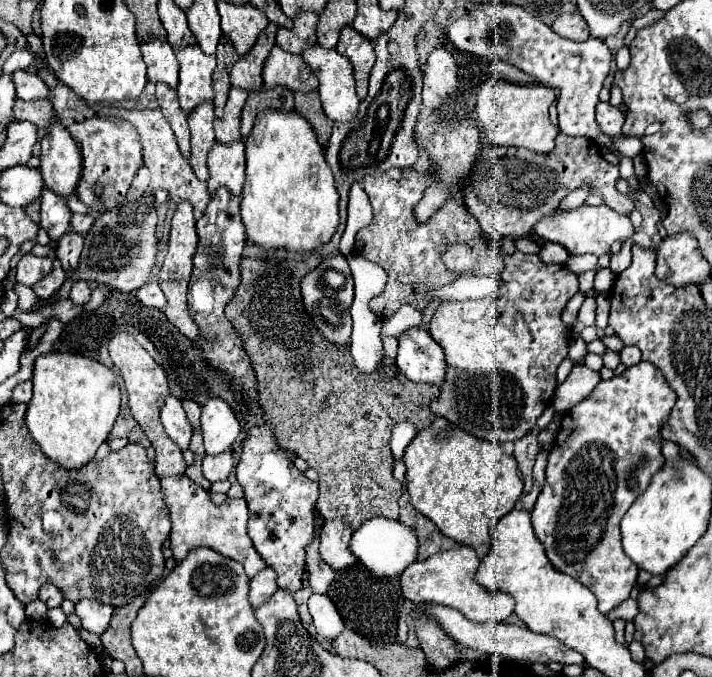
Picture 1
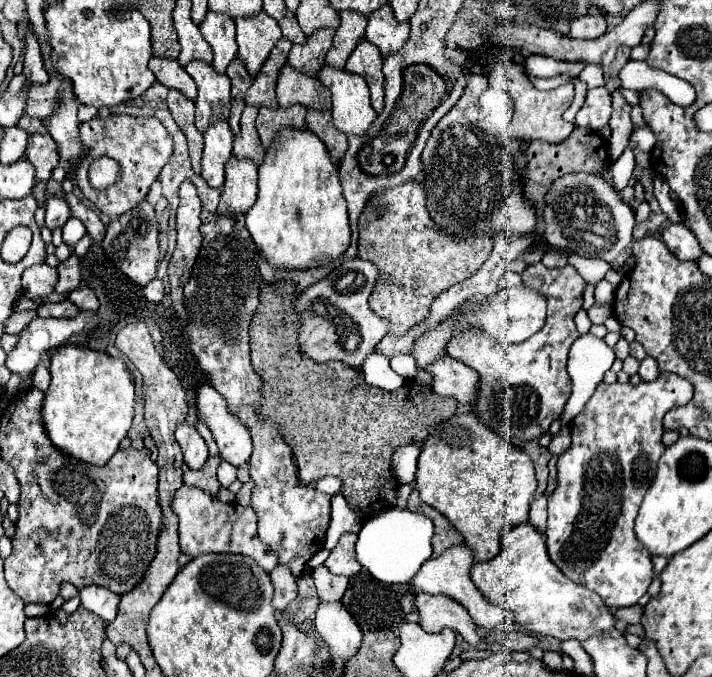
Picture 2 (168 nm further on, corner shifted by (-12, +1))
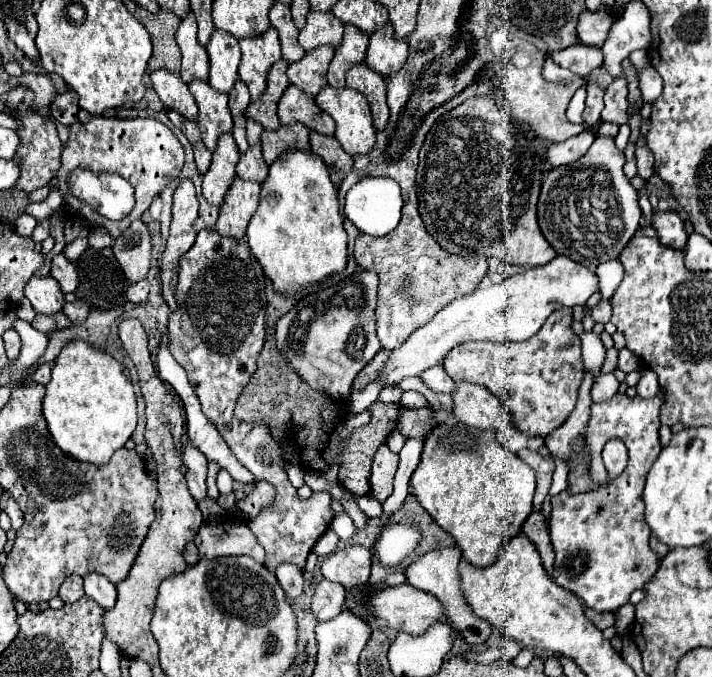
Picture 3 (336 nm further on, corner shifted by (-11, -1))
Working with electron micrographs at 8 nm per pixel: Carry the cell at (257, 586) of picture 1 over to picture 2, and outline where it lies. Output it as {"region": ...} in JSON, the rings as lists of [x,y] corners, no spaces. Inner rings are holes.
{"region":[[[276,565],[270,571],[270,579],[274,585],[274,601],[272,605],[276,609],[286,609],[298,595],[298,587],[296,587],[296,577],[290,573],[288,565]]]}

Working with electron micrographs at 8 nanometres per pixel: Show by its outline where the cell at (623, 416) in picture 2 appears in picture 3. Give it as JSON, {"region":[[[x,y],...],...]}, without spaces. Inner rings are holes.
{"region":[[[663,391],[655,395],[655,399],[639,399],[627,397],[625,393],[615,393],[609,401],[593,403],[591,405],[591,417],[585,427],[585,453],[579,457],[583,463],[587,463],[587,469],[591,471],[591,479],[595,479],[595,489],[585,491],[583,495],[567,495],[567,491],[561,491],[559,495],[551,497],[551,517],[549,517],[549,531],[551,531],[551,543],[555,551],[555,565],[551,579],[577,593],[589,609],[595,611],[611,611],[615,613],[619,607],[629,603],[629,595],[635,589],[641,589],[657,571],[659,557],[649,549],[649,527],[643,521],[643,483],[647,477],[647,471],[655,463],[661,451],[659,443],[659,409],[663,405]],[[619,437],[627,449],[629,449],[629,465],[621,473],[621,477],[611,479],[607,475],[607,469],[601,461],[603,445],[611,439]]]}

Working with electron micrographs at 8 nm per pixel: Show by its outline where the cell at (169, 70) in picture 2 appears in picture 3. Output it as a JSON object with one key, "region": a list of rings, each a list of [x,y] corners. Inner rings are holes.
{"region":[[[165,69],[151,71],[153,89],[157,91],[159,99],[165,103],[167,109],[179,111],[183,117],[195,121],[197,117],[197,103],[189,91],[189,87],[183,83],[183,79],[177,73],[167,73]]]}

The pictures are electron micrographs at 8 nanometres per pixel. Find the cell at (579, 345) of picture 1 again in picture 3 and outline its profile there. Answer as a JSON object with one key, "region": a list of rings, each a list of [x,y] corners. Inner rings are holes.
{"region":[[[583,333],[581,335],[581,345],[583,345],[583,369],[587,375],[601,375],[601,367],[603,367],[603,361],[605,361],[605,345],[603,341],[599,339],[599,335],[595,333]]]}

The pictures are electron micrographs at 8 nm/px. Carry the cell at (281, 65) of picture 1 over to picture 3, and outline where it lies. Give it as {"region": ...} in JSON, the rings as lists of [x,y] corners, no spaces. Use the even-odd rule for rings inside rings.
{"region":[[[289,85],[287,91],[283,93],[277,107],[277,115],[285,125],[303,123],[309,129],[315,129],[323,135],[333,135],[335,131],[335,121],[331,119],[331,115],[317,107],[315,97],[299,91],[299,87],[295,85]]]}

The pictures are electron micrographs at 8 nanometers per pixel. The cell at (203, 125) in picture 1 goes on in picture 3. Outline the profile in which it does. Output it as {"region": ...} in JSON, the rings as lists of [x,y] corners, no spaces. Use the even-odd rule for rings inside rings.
{"region":[[[223,133],[217,139],[211,167],[203,175],[203,195],[209,205],[221,205],[223,197],[235,177],[235,165],[239,161],[237,143],[231,133]]]}

